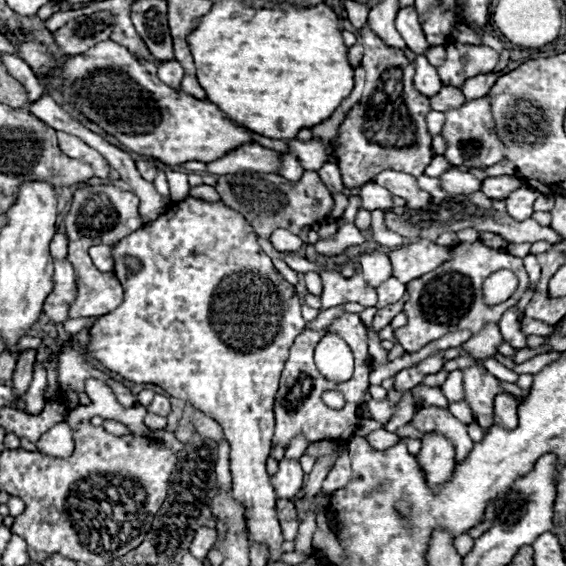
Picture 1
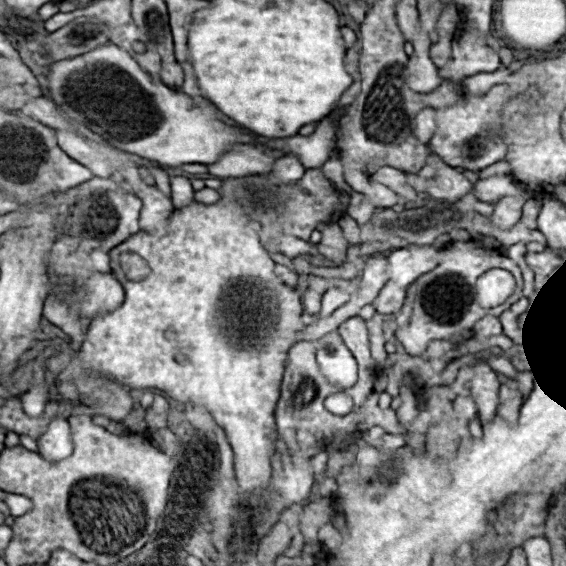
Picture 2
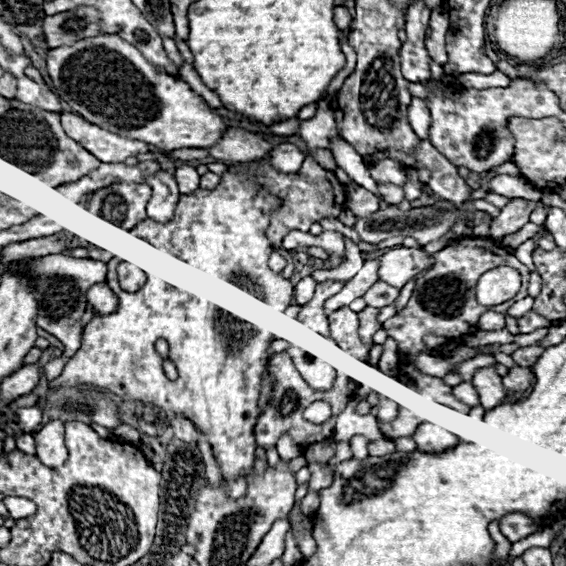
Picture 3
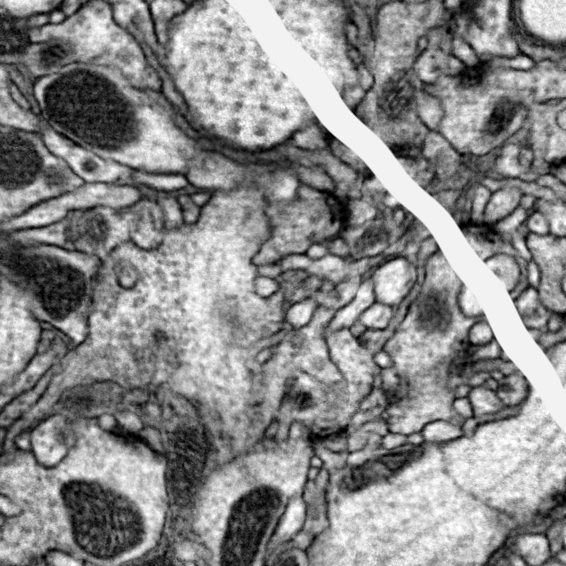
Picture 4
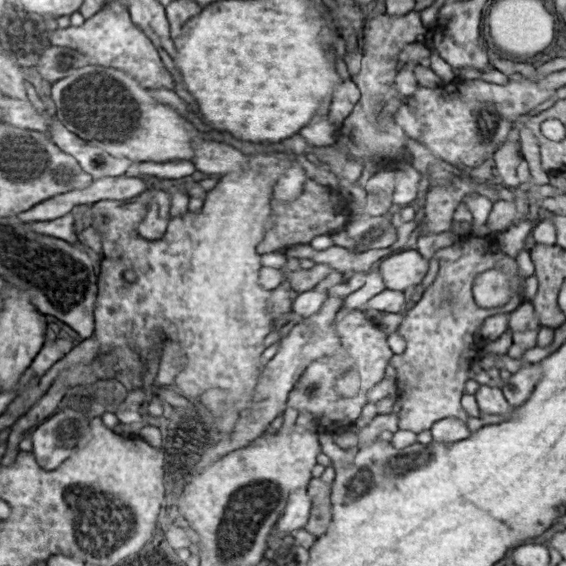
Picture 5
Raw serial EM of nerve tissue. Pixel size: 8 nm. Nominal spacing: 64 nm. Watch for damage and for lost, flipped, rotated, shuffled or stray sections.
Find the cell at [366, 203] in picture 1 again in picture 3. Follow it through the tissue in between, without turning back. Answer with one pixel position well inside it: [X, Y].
[393, 194]

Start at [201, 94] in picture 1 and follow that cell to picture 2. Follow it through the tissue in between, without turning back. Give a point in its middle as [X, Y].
[190, 86]

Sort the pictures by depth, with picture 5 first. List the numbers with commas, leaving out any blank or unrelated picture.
5, 4, 3, 2, 1

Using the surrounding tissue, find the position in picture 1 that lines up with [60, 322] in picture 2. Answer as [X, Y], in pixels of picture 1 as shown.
[60, 321]

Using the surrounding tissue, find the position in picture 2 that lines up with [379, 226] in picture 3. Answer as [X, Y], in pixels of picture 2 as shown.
[378, 228]

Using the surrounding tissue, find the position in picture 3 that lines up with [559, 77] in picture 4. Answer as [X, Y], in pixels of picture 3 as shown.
[539, 97]

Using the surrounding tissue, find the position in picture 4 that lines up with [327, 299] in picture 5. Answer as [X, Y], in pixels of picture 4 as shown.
[318, 313]

